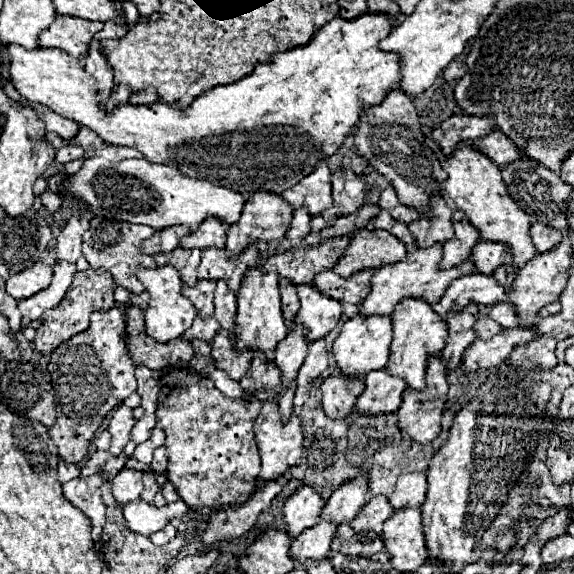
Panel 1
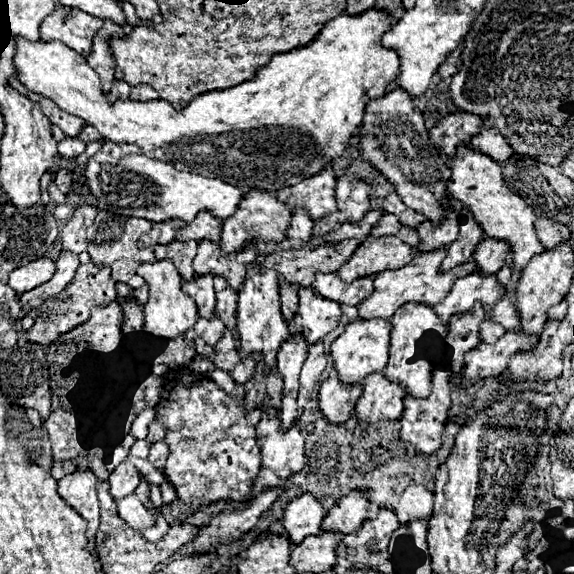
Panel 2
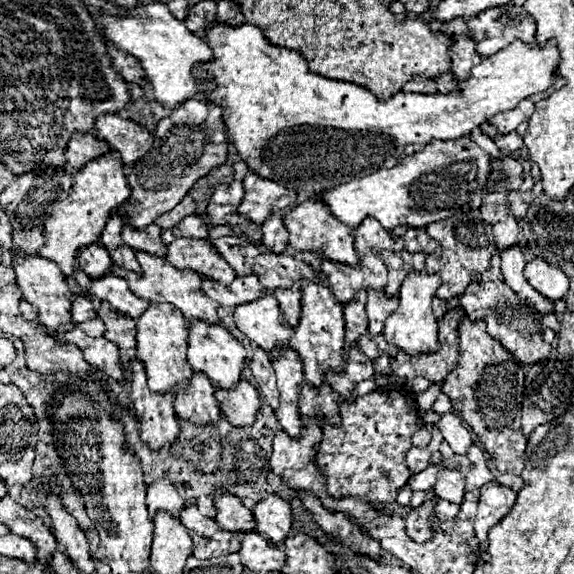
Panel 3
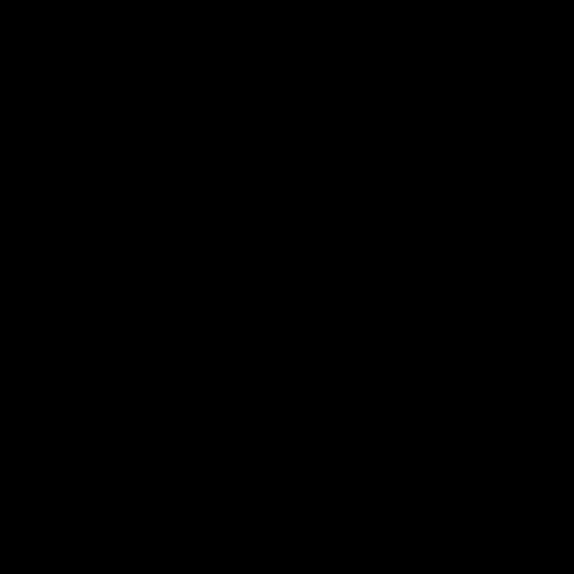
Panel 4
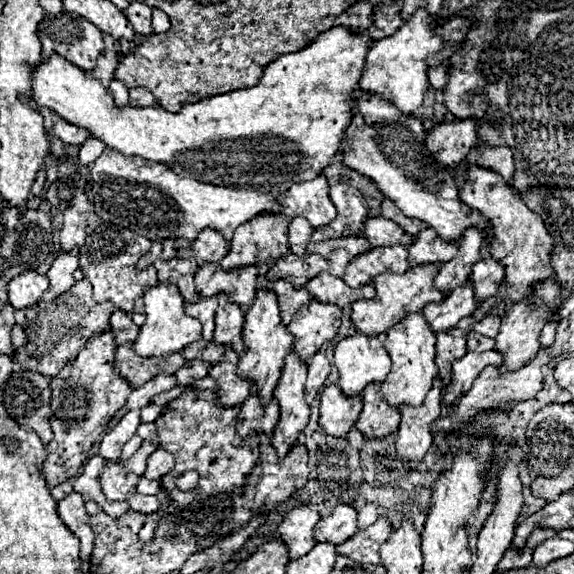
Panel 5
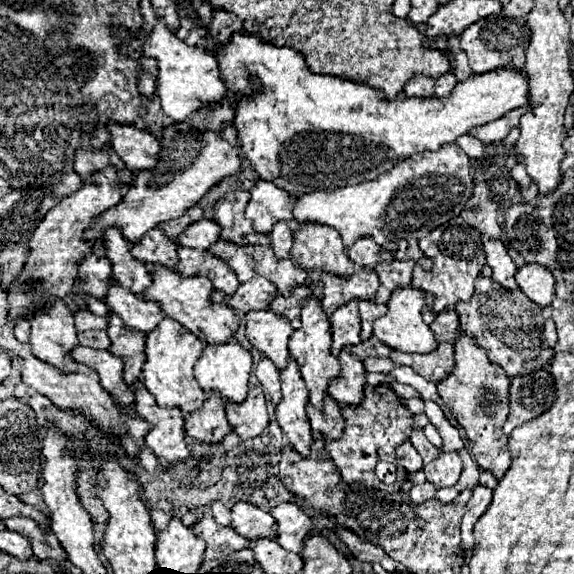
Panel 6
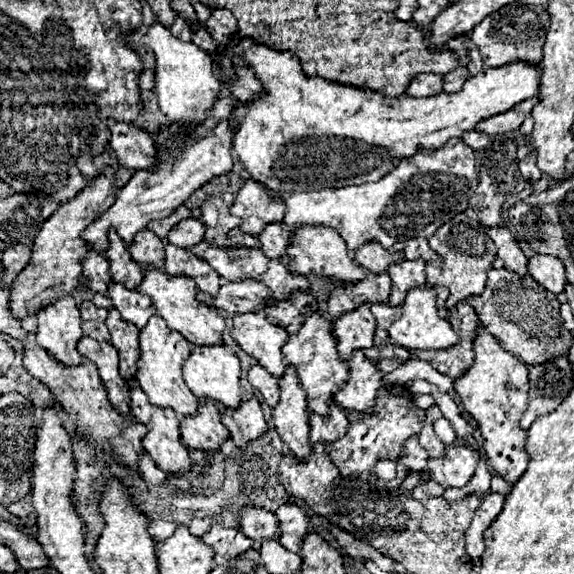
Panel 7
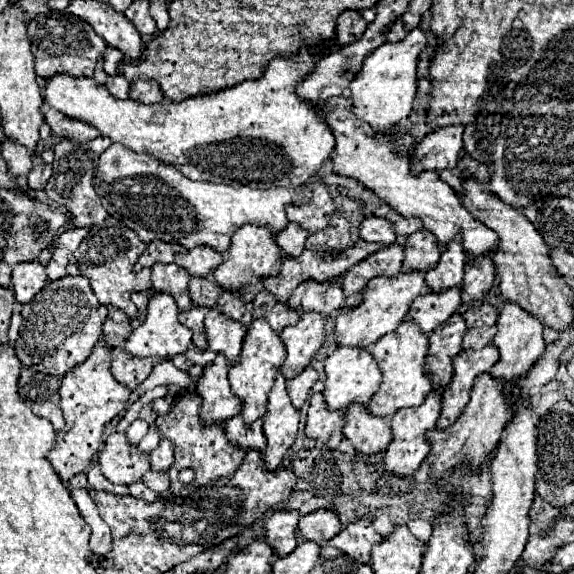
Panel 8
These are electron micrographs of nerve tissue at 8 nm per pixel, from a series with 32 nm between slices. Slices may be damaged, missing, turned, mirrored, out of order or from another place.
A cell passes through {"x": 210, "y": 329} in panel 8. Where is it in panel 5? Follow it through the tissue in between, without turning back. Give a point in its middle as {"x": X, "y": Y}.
{"x": 228, "y": 321}

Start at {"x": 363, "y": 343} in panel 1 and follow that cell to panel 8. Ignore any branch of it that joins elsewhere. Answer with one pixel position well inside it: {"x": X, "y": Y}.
{"x": 352, "y": 376}

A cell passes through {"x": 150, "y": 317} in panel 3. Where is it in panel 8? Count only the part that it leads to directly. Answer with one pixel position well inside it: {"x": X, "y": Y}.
{"x": 405, "y": 381}

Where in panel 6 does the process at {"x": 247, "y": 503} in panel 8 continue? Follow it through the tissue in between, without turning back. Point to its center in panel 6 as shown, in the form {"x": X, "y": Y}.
{"x": 436, "y": 555}

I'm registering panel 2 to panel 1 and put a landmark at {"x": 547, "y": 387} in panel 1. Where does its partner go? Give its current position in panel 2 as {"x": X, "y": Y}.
{"x": 553, "y": 394}

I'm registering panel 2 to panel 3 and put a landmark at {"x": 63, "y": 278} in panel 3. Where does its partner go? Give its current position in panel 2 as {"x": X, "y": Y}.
{"x": 522, "y": 278}

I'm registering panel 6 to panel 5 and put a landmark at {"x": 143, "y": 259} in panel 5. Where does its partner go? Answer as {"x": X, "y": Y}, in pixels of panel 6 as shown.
{"x": 424, "y": 257}

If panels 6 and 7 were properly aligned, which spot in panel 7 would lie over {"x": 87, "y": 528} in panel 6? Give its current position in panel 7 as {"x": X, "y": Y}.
{"x": 76, "y": 537}

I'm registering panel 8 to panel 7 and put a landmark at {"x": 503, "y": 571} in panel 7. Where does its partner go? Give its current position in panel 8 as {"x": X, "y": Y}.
{"x": 71, "y": 562}

